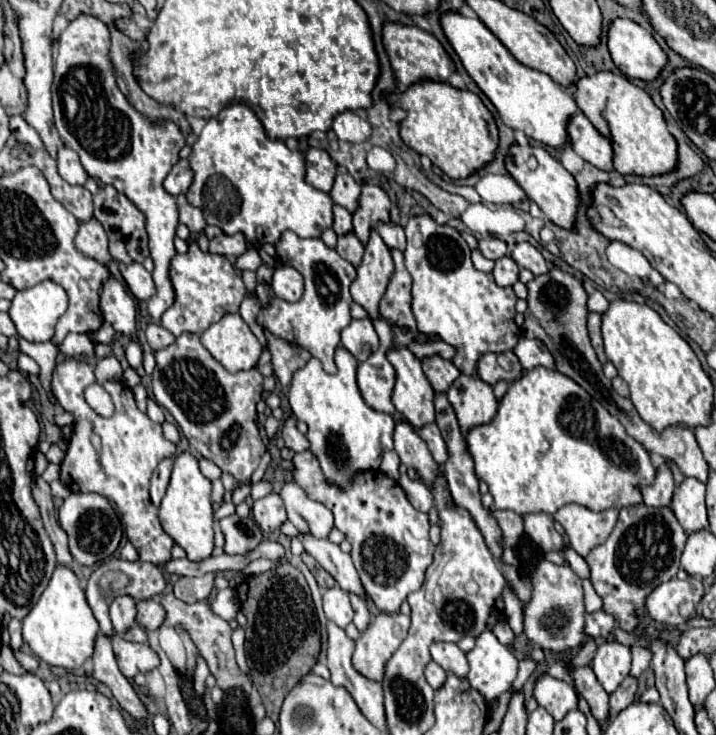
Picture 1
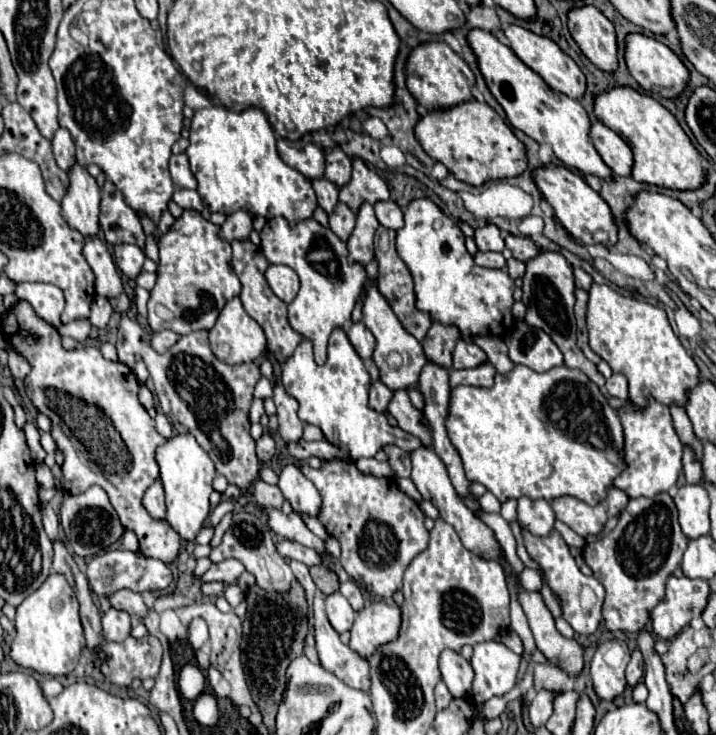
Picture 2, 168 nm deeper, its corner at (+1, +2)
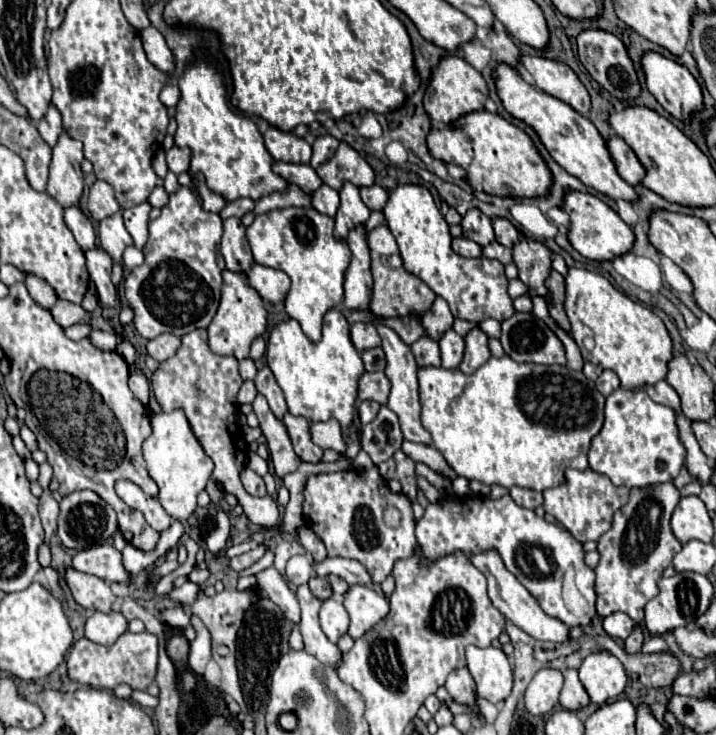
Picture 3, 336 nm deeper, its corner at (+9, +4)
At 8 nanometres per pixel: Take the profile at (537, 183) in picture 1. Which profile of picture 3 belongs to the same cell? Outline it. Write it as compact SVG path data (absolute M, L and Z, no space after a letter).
M572 191L564 197L564 207L562 207L570 219L572 219L572 227L570 227L570 243L574 245L574 249L584 255L586 259L594 259L594 261L612 261L624 253L632 251L632 245L636 241L634 231L630 225L626 225L620 215L608 207L604 201L600 201L594 195L588 193L578 193Z

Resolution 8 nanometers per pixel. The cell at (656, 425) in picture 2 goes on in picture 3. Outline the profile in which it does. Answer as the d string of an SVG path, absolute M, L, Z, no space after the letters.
M618 387L606 397L604 425L588 449L588 463L594 471L608 475L614 485L632 489L674 481L684 461L686 449L680 441L676 411L672 407L654 403L644 389Z

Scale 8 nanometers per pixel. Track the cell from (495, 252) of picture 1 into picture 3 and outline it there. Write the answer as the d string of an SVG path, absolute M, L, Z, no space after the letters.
M470 209L464 217L462 217L462 233L476 241L478 245L488 245L494 241L494 231L492 231L492 221L480 211L480 209Z

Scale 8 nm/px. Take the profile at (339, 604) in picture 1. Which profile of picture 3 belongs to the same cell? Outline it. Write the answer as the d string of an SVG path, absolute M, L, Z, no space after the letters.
M334 597L326 599L320 609L320 627L326 633L326 637L332 643L338 643L338 639L348 633L348 625L350 625L350 619L342 601Z

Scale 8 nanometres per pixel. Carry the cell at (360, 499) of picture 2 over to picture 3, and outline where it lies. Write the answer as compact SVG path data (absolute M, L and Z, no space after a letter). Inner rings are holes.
M378 467L310 477L304 489L304 521L322 539L328 557L348 557L360 561L366 565L376 585L392 573L396 561L412 557L416 549L410 499L404 493L392 493L378 473ZM388 505L398 507L402 513L398 529L390 529L382 521L382 513Z

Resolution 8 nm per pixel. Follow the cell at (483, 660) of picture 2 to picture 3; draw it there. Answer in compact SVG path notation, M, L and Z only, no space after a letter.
M470 645L466 647L466 659L468 659L468 671L476 681L480 697L496 705L510 695L512 669L502 649L496 647L478 649Z

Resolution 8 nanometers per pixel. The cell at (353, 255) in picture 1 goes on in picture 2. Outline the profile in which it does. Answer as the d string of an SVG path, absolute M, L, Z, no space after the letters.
M338 203L338 211L330 215L330 229L338 235L340 241L348 241L348 237L354 231L354 223L356 223L356 215L344 203Z

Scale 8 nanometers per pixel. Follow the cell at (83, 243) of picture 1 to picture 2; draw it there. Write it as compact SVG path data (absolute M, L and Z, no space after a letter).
M74 165L68 173L70 187L66 197L60 201L62 215L72 229L84 237L98 237L98 207L100 207L100 189L96 179L88 175L84 167Z

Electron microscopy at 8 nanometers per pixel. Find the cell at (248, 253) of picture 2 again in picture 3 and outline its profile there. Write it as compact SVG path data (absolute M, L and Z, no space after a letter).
M238 217L224 219L224 235L220 243L220 253L224 255L226 267L230 271L250 271L250 265L254 265L244 231L246 229Z

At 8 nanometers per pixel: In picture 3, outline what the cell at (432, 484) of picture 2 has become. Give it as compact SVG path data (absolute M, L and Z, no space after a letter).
M484 553L484 555L478 555L478 557L472 557L470 559L472 565L476 569L480 569L488 581L488 595L492 599L492 605L506 617L510 619L516 627L520 627L522 631L526 631L528 635L532 635L534 639L540 639L540 641L554 641L554 643L566 643L570 641L568 633L570 633L570 627L550 615L546 615L538 601L534 601L534 597L530 597L528 589L512 575L512 573L506 573L506 569L502 569L502 561L498 561L498 557L494 557L494 553Z

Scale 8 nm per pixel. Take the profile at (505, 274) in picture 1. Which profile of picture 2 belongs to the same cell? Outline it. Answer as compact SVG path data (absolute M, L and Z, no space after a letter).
M478 251L476 257L474 257L474 261L476 261L480 267L488 267L488 269L506 269L506 259L504 259L502 253L492 253L492 251L482 253L482 251Z

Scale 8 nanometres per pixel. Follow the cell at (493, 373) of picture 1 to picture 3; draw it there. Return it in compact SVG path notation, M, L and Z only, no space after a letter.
M448 329L440 339L440 359L442 367L446 369L456 369L462 363L462 353L464 353L464 337L458 335L454 329Z

